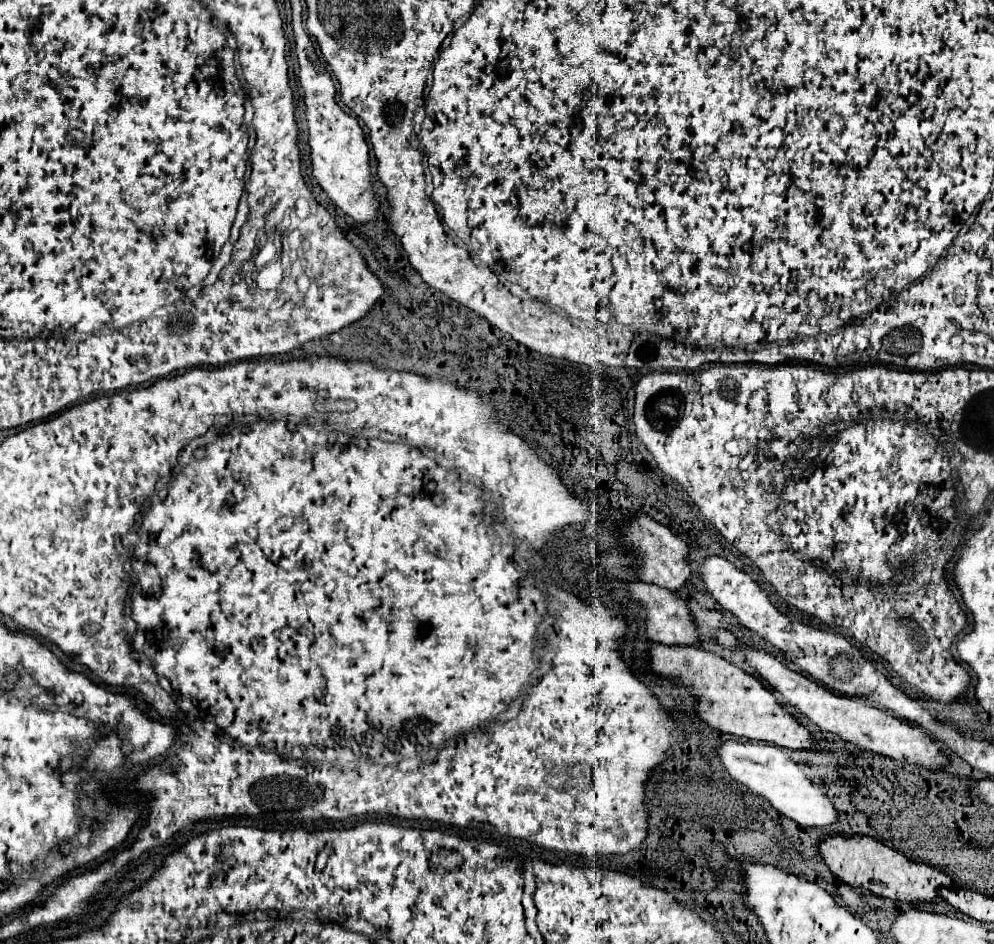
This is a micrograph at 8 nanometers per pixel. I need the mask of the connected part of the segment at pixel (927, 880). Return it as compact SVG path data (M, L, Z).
M861 834L825 836L819 842L819 854L837 878L841 878L851 886L861 886L883 898L893 898L903 902L929 902L937 898L939 886L953 888L953 882L947 874L941 874L939 870L923 862L913 862L905 858L901 852L881 844L871 836L861 836Z

